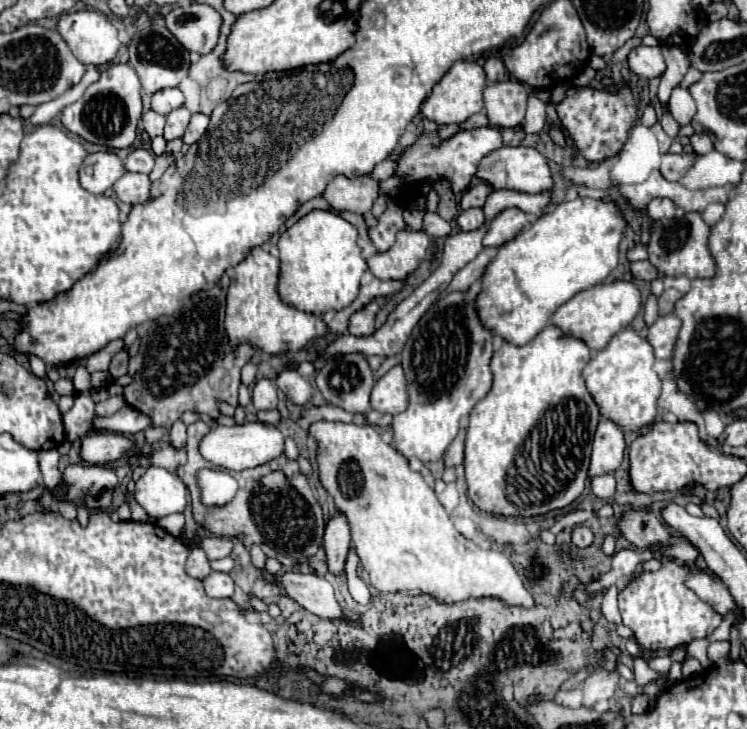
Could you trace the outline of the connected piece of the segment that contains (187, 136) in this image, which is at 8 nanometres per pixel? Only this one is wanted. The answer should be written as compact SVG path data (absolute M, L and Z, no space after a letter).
M192 114L192 120L190 120L190 124L188 124L182 140L184 140L186 144L198 142L200 136L206 132L208 122L210 122L210 116L206 116L206 114Z

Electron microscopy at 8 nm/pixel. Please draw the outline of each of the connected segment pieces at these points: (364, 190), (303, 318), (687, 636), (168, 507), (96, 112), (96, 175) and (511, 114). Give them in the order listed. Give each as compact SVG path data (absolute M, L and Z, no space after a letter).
M338 176L324 190L324 198L332 204L334 210L350 210L358 214L370 212L378 196L380 182L370 176Z
M254 248L246 260L234 268L234 278L228 288L226 298L226 332L230 342L250 342L262 352L298 352L318 338L330 334L328 324L322 316L296 310L286 304L278 294L280 280L280 260L268 254L264 248Z
M666 560L656 574L642 572L626 590L618 596L622 624L634 630L634 638L642 648L676 648L684 646L696 638L708 638L722 622L722 616L710 610L692 590L684 586L686 568L678 566L674 560Z
M150 466L136 482L136 502L154 518L184 512L188 506L188 486L166 468Z
M112 64L98 82L90 84L80 100L62 110L62 124L66 130L82 136L88 142L104 144L108 148L128 148L134 142L136 126L142 116L142 86L136 70L130 64Z
M96 152L84 160L80 168L80 184L92 194L104 194L124 174L124 162L116 152Z
M516 80L496 82L486 88L484 106L490 124L500 128L518 128L526 114L526 88Z

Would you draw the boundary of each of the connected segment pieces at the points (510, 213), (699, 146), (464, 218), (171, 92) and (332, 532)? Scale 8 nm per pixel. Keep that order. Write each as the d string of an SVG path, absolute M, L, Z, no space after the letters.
M506 208L492 218L484 236L484 246L502 246L512 240L528 224L526 212L518 208Z
M696 132L696 134L690 138L690 142L692 142L694 152L696 152L696 154L700 154L700 156L702 156L702 154L708 154L710 150L714 150L712 138L710 138L708 134L704 134L704 132L702 132L702 134L698 134L698 132Z
M470 208L470 210L462 210L456 216L456 224L462 232L470 232L470 230L478 230L482 224L486 222L486 216L482 212L482 208Z
M166 88L166 90L158 90L152 94L150 106L154 112L158 114L168 114L178 106L184 106L184 96L178 88Z
M336 514L334 518L328 520L324 534L324 550L326 550L328 572L342 574L350 550L350 528L342 514Z

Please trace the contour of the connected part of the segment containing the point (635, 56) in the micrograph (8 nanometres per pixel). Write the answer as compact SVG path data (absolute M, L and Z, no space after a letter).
M650 46L634 48L628 54L628 66L634 74L642 78L656 78L666 70L660 48L650 48Z

